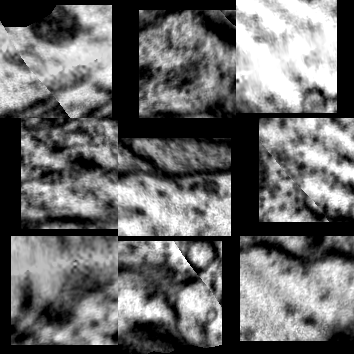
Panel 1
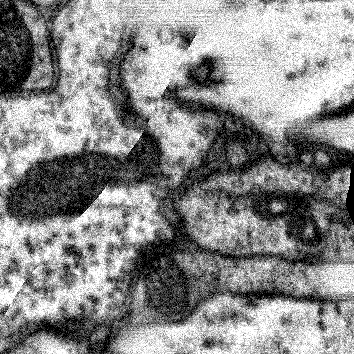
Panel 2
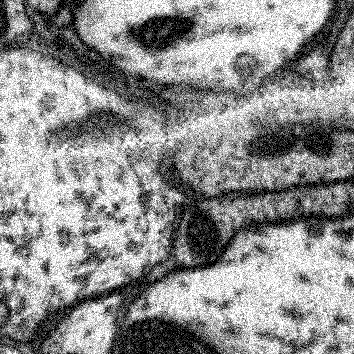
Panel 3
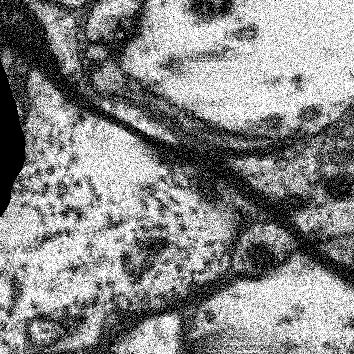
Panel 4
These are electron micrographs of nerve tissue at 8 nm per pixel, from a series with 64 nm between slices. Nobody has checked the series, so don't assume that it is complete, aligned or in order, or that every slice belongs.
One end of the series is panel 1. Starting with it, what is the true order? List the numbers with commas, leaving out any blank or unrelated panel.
1, 4, 3, 2

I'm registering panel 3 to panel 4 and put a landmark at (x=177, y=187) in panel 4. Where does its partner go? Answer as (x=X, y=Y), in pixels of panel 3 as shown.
(x=132, y=172)

